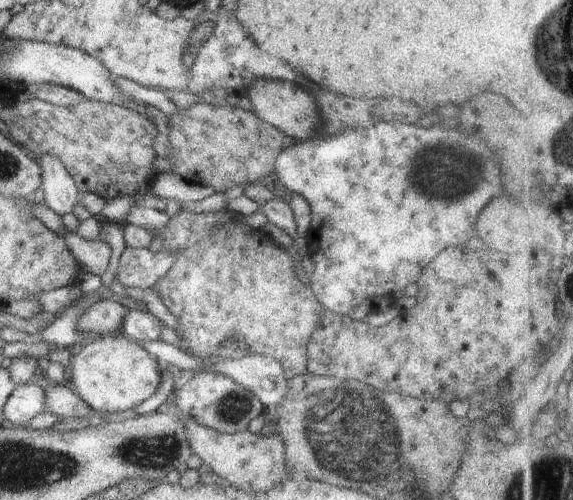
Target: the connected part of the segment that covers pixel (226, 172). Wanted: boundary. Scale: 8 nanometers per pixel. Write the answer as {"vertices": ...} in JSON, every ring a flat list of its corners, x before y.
{"vertices":[[197,103,169,118,170,163,173,174,194,184,225,192,233,185,247,186,272,178,275,161,283,149,282,131,264,122,257,114,240,107]]}

